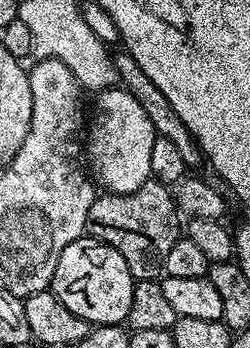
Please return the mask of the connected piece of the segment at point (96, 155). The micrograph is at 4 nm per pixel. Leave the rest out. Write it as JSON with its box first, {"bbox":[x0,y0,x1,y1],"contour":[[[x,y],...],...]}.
{"bbox":[83,88,159,194],"contour":[[[124,88],[100,91],[96,98],[93,119],[90,122],[88,119],[87,133],[83,138],[83,154],[88,169],[91,174],[93,169],[92,177],[102,191],[130,194],[150,181],[151,144],[155,144],[159,135],[147,117],[147,112],[143,112],[139,100],[135,100],[135,96],[128,94]]]}

